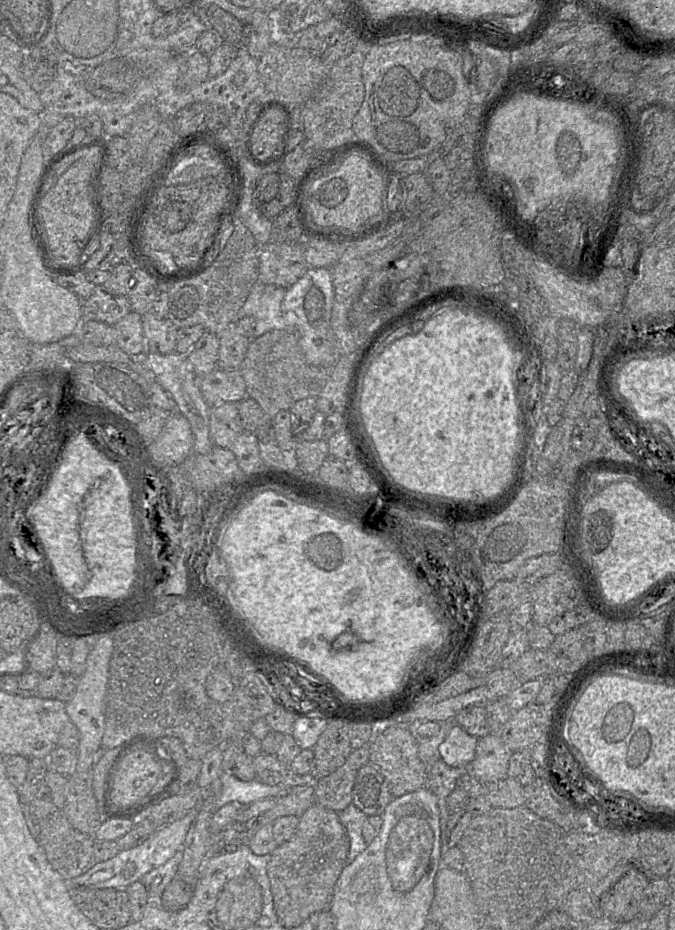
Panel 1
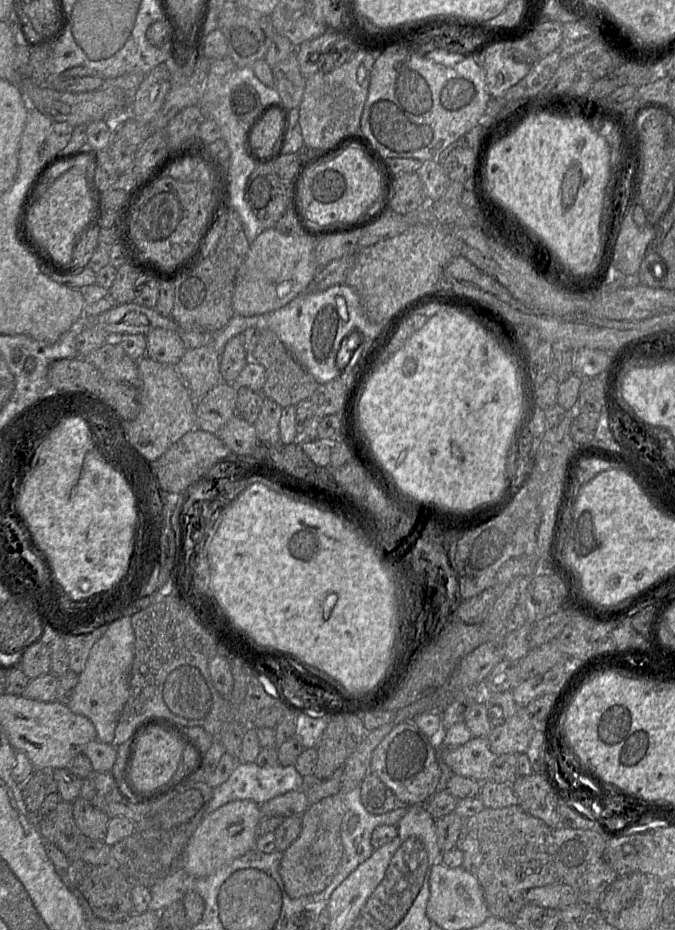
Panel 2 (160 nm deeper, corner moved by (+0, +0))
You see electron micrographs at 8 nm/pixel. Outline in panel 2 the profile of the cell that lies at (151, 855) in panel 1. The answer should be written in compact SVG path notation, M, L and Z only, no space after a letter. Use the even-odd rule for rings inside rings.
M238 762L228 780L213 789L213 795L207 807L206 814L210 814L234 800L252 800L259 805L263 805L278 795L292 790L300 790L303 778L294 765L283 766L278 763L271 767L261 767L255 762Z

